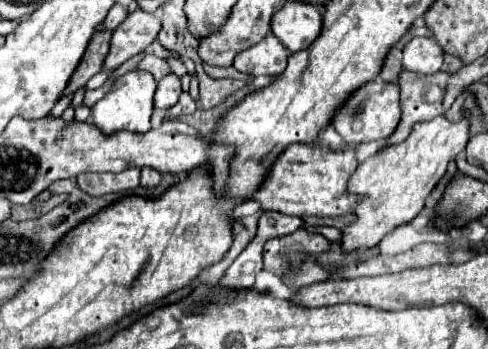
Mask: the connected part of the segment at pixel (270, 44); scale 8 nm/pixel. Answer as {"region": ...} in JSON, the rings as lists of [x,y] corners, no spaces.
{"region":[[[267,34],[259,44],[243,50],[243,54],[235,58],[233,66],[249,76],[279,76],[287,66],[287,58],[287,48],[273,34]]]}

